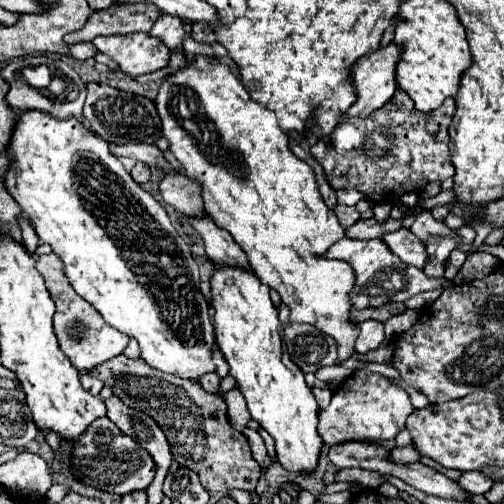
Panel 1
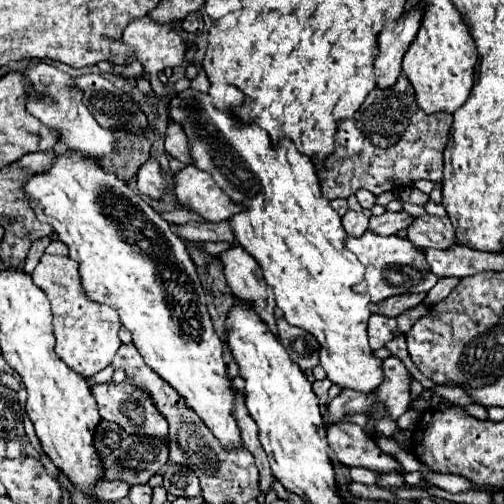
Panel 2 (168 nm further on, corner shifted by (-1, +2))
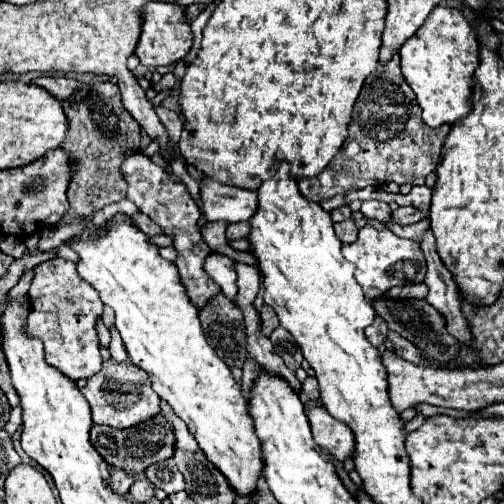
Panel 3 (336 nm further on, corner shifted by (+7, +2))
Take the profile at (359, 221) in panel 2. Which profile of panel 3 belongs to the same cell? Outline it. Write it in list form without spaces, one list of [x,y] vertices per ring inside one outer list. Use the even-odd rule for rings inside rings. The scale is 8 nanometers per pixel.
[[[352,219],[334,223],[334,231],[336,231],[336,237],[338,237],[342,243],[354,243],[356,237],[358,237],[358,229],[356,229],[356,225],[354,225]]]

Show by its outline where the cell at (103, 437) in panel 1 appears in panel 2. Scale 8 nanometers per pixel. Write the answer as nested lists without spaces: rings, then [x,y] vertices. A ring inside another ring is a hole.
[[[100,421],[94,435],[94,447],[102,459],[102,471],[104,479],[114,481],[120,479],[128,485],[144,485],[150,481],[152,475],[156,475],[164,463],[168,461],[168,441],[158,437],[140,437],[140,435],[128,435],[120,425]]]

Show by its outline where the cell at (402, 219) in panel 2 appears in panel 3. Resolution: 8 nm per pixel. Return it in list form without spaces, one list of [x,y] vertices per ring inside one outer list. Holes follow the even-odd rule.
[[[398,207],[392,213],[392,223],[398,223],[398,225],[412,225],[422,219],[428,219],[428,211],[418,211],[414,207]]]

